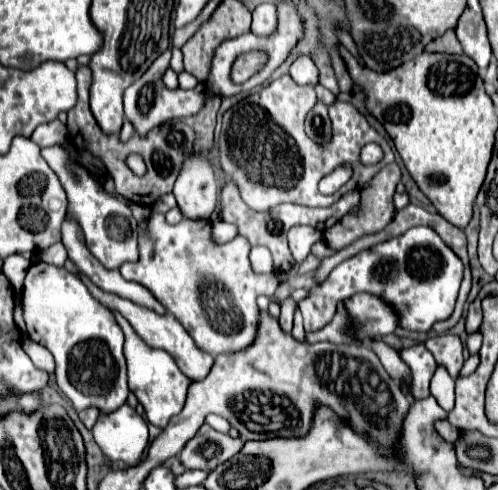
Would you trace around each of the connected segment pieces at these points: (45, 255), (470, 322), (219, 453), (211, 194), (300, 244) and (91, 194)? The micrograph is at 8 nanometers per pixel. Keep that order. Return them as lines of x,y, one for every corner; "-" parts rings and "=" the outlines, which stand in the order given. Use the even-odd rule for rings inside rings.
56,242
50,248
46,248
44,252
40,252
40,260
48,262
48,264
54,264
54,266
62,266
64,260
66,260
66,248
64,248
64,244
=
476,300
470,304
468,316
466,316
466,330
470,334
470,332
476,332
480,326
482,326
482,308
480,308
480,302
=
204,424
180,452
180,462
186,470
212,472
218,464
230,460
242,448
240,438
232,438
=
204,152
188,156
174,184
174,196
186,218
210,218
218,202
218,180
210,158
=
294,226
292,228
292,242
290,242
290,250
292,250
294,260
300,264
308,256
312,244
318,242
318,240
322,240
322,232
318,228
314,228
314,226
=
54,144
50,148
42,150
44,160
48,166
56,172
60,178
66,194
68,194
68,216
82,228
88,250
106,266
106,268
118,268
122,262
138,260
138,232
136,232
136,220
130,212
130,208
120,202
118,198
110,196
104,186
82,166
78,166
68,150
62,144

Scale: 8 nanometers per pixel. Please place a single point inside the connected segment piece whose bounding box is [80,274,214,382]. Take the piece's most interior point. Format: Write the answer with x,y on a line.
165,332

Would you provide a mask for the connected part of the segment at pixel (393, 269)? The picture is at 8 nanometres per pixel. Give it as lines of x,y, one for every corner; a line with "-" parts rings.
416,226
404,236
376,244
342,264
338,264
324,284
312,288
312,296
300,302
306,332
320,330
340,300
346,300
358,292
372,292
382,296
400,312
400,326
416,332
428,332
434,322
446,320
454,312
454,302
462,282
464,264
452,248
428,226

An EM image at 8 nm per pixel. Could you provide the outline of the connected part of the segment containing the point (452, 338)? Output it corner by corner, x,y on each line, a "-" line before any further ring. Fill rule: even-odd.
436,334
426,340
426,348
434,354
438,364
444,364
452,378
458,376
464,364
464,344
456,334

